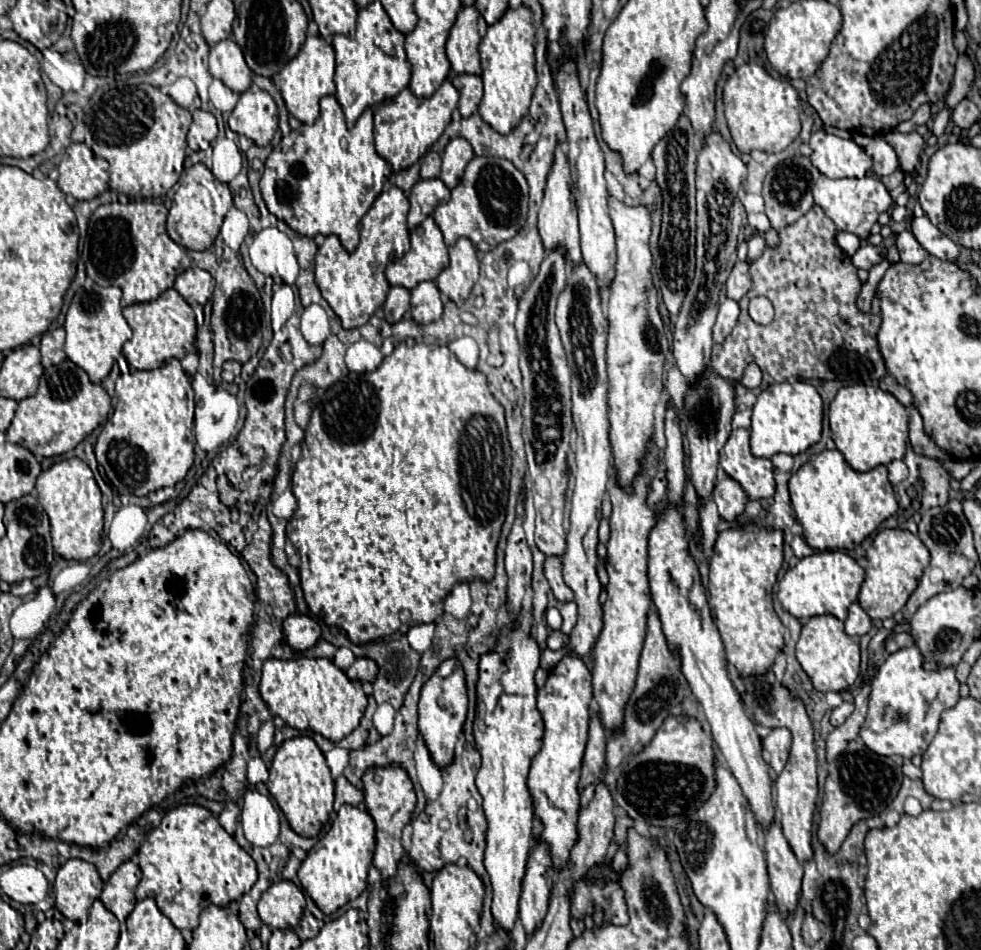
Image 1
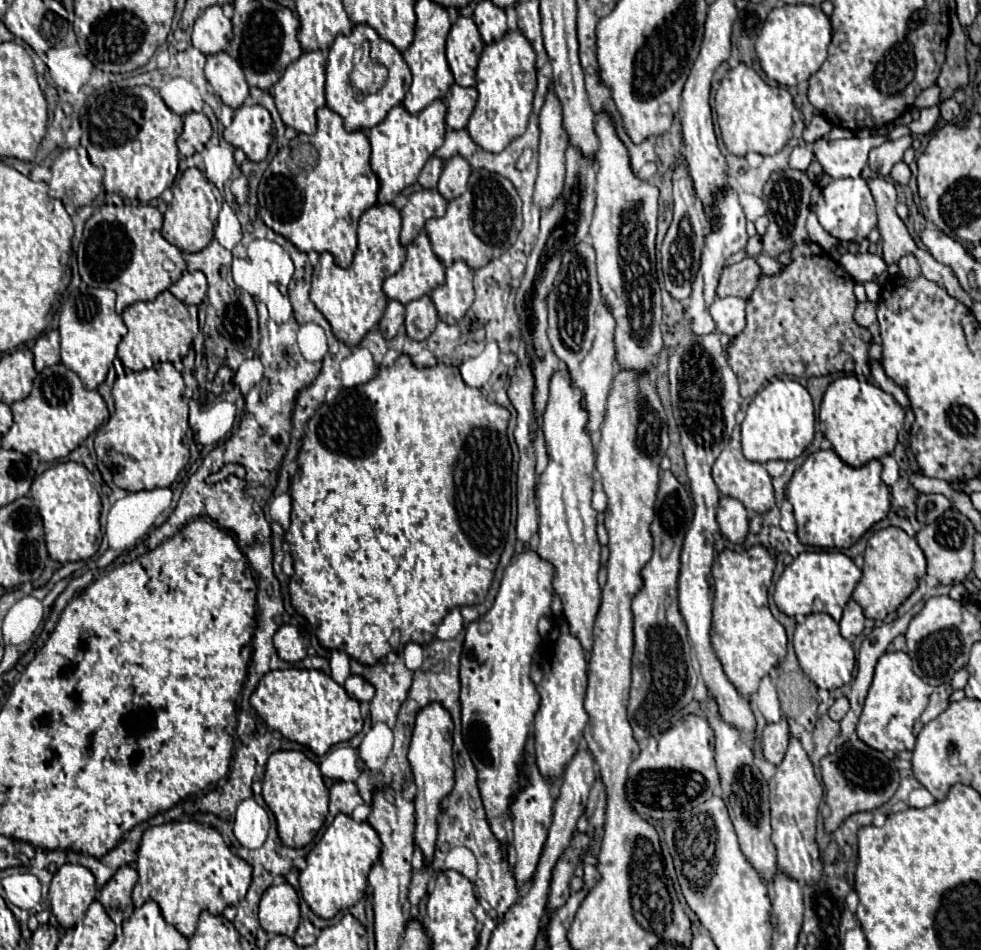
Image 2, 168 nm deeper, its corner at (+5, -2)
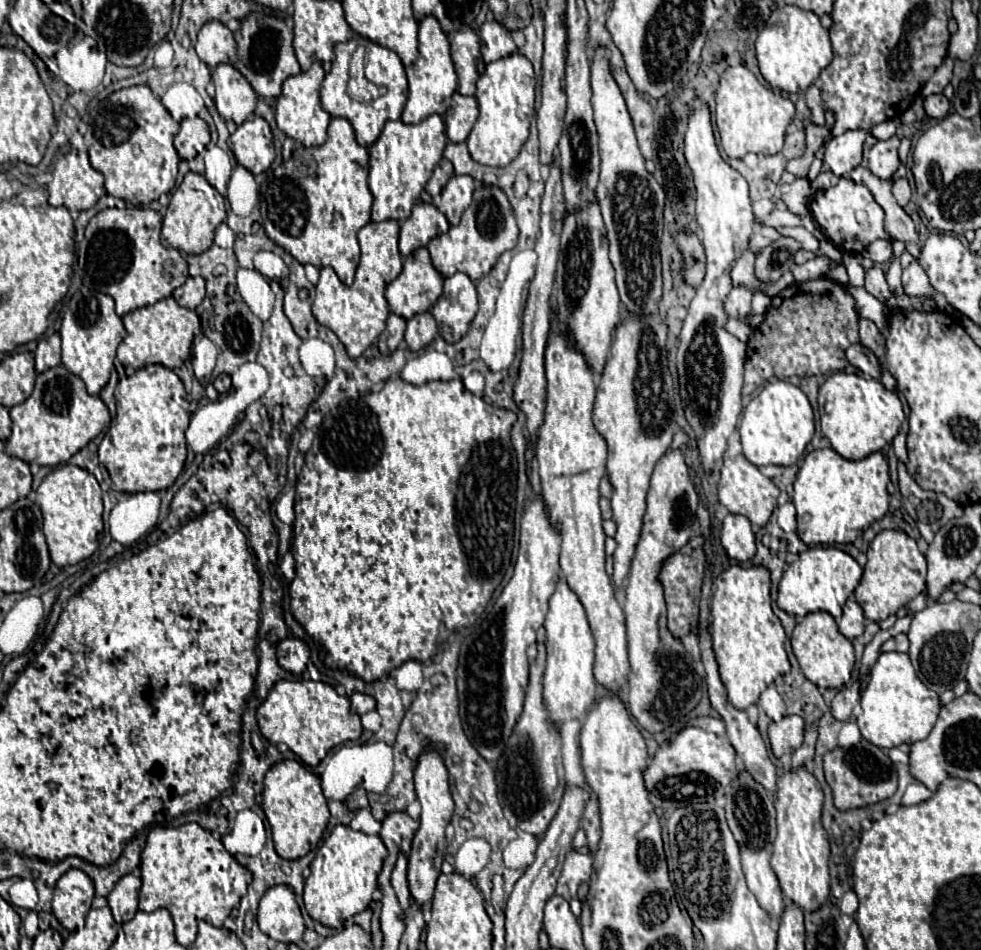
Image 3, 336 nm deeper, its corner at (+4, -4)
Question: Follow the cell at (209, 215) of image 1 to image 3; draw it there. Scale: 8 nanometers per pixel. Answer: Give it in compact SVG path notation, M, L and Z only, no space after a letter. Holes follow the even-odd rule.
M187 172L181 186L171 196L167 214L162 221L161 242L164 246L177 248L185 254L201 254L213 244L215 228L225 220L225 200L223 196L195 172Z

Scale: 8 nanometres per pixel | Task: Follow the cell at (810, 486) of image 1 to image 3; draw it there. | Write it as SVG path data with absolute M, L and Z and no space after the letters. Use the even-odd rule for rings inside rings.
M833 448L813 450L805 456L797 472L793 504L797 508L797 534L811 544L849 544L887 514L889 506L889 466L887 460L875 452L863 460L845 460Z

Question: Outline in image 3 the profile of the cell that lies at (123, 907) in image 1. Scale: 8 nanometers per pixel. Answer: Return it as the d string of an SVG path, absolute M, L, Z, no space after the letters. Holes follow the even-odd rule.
M125 874L115 884L111 894L107 896L109 908L111 908L113 918L115 918L117 924L125 924L125 922L129 922L135 916L139 888L141 888L141 880L135 874Z

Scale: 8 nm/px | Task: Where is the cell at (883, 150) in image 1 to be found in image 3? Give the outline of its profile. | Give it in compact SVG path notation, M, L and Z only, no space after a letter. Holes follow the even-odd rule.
M893 136L887 142L875 142L867 156L869 170L879 178L891 178L901 164L899 156L897 156L897 148L899 148L897 136Z

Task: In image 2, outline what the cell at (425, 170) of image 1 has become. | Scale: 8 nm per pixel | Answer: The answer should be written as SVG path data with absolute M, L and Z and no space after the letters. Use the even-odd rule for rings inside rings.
M432 156L426 162L426 166L424 166L424 170L422 170L420 178L418 178L418 182L422 184L422 188L436 190L436 184L438 184L438 178L440 178L440 172L442 172L442 166L444 166L444 160L440 160L438 156Z

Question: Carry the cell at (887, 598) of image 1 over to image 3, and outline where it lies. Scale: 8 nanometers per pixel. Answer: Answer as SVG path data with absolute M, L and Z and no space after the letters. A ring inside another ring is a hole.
M881 530L867 550L867 564L863 570L863 578L855 588L857 604L865 610L865 618L879 622L887 616L895 614L899 608L907 606L915 596L925 590L925 574L927 562L925 556L917 548L917 542L909 538L901 530Z

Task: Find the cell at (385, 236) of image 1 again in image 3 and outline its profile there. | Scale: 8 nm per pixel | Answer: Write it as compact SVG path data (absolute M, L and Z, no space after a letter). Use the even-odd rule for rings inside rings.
M397 220L385 222L369 222L359 230L359 244L361 244L361 262L351 286L339 280L333 268L321 268L321 278L315 286L315 300L313 300L313 316L323 326L331 328L341 344L345 346L351 358L359 358L367 346L371 346L377 336L385 328L385 320L389 316L389 304L383 296L385 286L395 280L401 272L401 254L397 248L399 238L399 224Z

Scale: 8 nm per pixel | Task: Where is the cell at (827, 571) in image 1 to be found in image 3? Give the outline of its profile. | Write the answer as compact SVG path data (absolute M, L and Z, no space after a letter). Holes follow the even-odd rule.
M831 546L809 548L801 552L797 560L785 568L783 578L779 582L777 606L795 618L803 618L809 612L823 610L823 612L829 612L837 620L841 616L843 604L857 588L861 576L863 576L861 566L847 552L839 548L831 548Z

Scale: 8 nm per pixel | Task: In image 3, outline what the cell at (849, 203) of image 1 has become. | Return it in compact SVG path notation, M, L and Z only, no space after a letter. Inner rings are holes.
M839 178L839 182L827 190L819 190L813 194L813 202L809 212L819 222L821 230L829 240L833 240L841 250L851 254L861 254L873 240L887 238L883 230L883 210L873 200L871 192L849 178Z

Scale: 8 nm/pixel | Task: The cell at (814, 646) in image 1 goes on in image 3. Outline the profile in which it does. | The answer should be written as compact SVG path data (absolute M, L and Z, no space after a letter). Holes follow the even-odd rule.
M811 612L807 614L793 630L791 636L791 646L793 654L799 660L799 666L803 674L817 684L819 688L841 688L851 680L851 670L855 664L855 654L853 654L853 644L847 640L839 630L831 614L827 612Z

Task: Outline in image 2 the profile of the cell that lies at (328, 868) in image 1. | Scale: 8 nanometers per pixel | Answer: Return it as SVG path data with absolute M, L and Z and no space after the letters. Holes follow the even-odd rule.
M338 814L320 842L306 856L306 870L300 872L300 892L310 910L320 918L332 918L336 912L354 906L366 892L368 872L380 858L382 842L368 822L354 822Z

